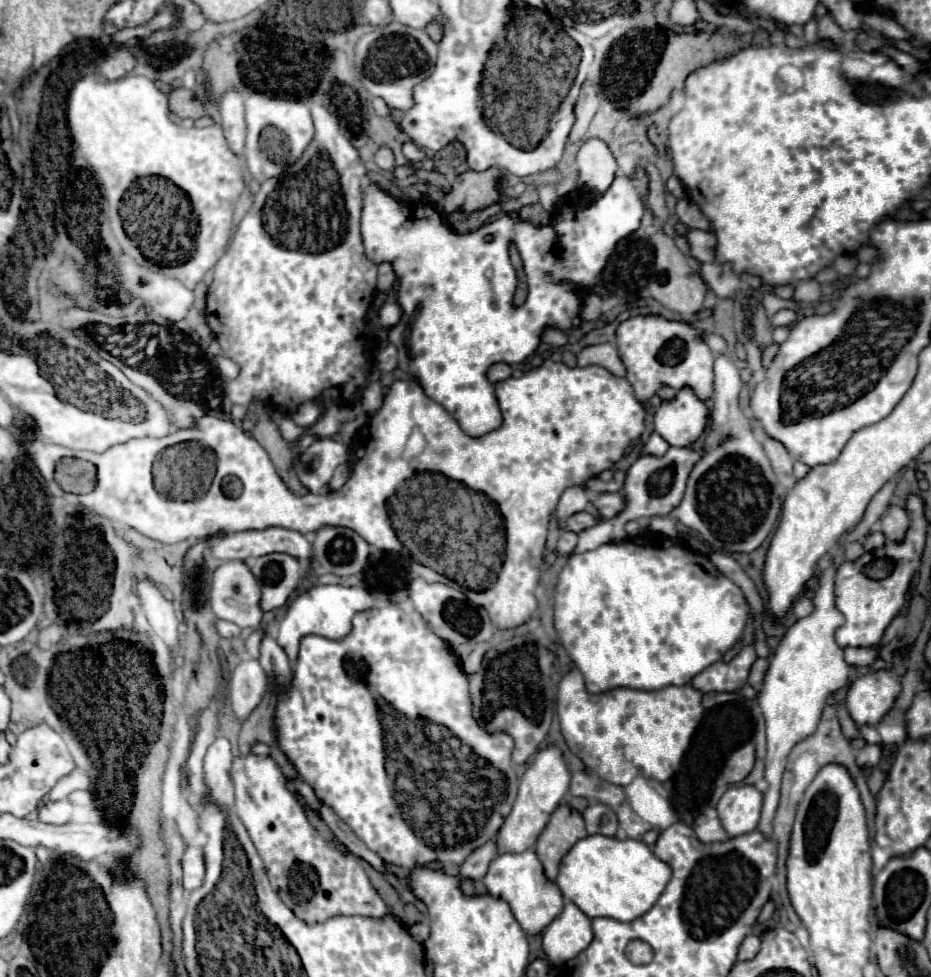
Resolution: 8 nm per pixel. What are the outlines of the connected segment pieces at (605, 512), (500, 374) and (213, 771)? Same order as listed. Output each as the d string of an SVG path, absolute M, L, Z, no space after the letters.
M604 493L594 497L592 505L604 519L612 519L618 513L622 513L622 509L626 507L626 499L622 493Z
M494 363L490 369L488 369L488 381L490 383L498 383L498 381L504 381L512 375L512 369L508 363Z
M218 737L206 753L204 759L204 777L210 789L210 797L220 807L232 807L234 803L234 783L232 783L232 747L226 737Z

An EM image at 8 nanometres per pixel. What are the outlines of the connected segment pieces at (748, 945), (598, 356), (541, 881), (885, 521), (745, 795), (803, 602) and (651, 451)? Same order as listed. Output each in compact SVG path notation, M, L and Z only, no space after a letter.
M748 935L742 945L740 945L740 951L738 951L738 961L750 961L756 957L760 949L760 939L756 935Z
M600 343L582 349L582 353L578 355L578 367L586 365L600 365L610 373L614 373L616 377L626 377L626 367L618 357L618 349L610 343Z
M528 849L524 853L502 853L502 855L498 855L490 863L490 869L484 875L482 883L486 885L490 895L500 897L510 905L520 927L532 935L544 931L546 925L562 911L562 905L564 905L560 889L556 887L556 883L546 879L546 875L542 871L542 863L538 861L538 855L532 849Z
M890 505L888 511L884 513L884 517L880 519L880 527L882 527L882 533L886 535L886 539L902 541L906 529L908 529L906 511L902 507L898 507L898 505Z
M752 785L730 787L720 803L718 815L730 837L752 833L758 827L762 809L762 793Z
M800 597L800 599L794 603L792 611L794 611L798 617L808 617L808 615L814 611L814 603L812 603L812 599L808 599L808 597Z
M654 431L654 433L650 435L650 439L646 441L646 445L644 445L644 449L642 449L642 455L662 455L662 453L666 453L668 447L670 447L670 445Z

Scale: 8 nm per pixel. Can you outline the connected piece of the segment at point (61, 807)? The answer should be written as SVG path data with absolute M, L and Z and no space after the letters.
M62 799L58 803L46 803L40 807L40 821L42 823L62 825L62 823L68 823L70 817L72 817L72 805L68 799Z

